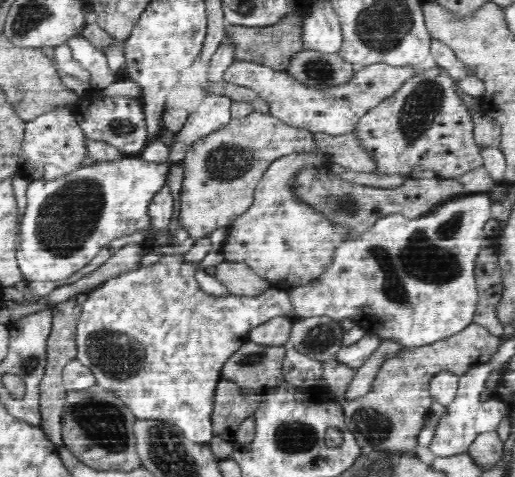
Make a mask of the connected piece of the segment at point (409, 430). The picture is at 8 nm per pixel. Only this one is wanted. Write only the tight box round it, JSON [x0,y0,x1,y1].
[337,323,499,454]

